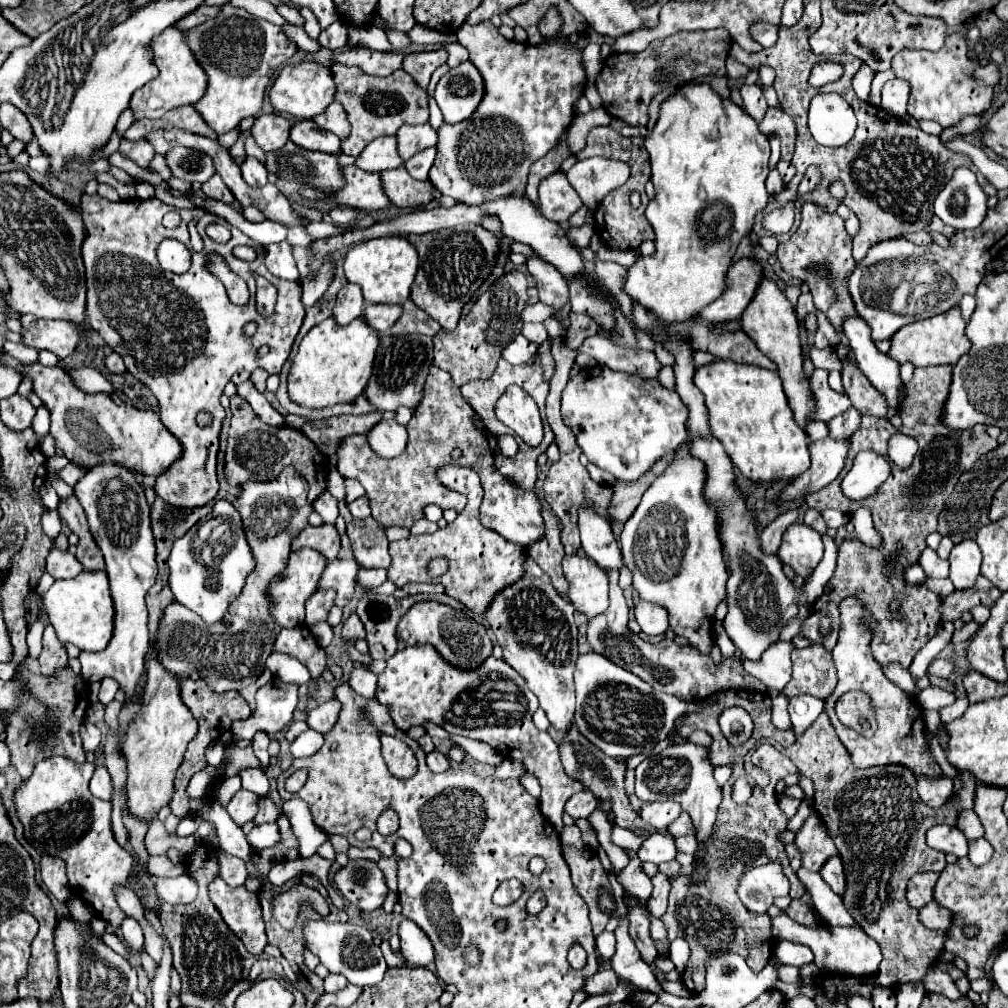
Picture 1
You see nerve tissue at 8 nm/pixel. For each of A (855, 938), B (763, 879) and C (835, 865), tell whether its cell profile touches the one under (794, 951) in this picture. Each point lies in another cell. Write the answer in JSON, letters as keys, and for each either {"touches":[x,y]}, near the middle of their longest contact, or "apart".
{"A":{"touches":[800,944]},"B":"apart","C":"apart"}

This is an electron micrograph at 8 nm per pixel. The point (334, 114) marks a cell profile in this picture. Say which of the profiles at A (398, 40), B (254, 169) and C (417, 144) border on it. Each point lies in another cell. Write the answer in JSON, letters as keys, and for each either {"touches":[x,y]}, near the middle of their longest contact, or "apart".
{"A":"apart","B":"apart","C":"apart"}

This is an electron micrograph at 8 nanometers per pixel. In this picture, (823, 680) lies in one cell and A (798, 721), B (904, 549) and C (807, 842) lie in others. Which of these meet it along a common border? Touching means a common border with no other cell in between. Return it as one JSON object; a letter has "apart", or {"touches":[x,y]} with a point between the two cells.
{"A":{"touches":[809,695]},"B":{"touches":[814,644]},"C":"apart"}

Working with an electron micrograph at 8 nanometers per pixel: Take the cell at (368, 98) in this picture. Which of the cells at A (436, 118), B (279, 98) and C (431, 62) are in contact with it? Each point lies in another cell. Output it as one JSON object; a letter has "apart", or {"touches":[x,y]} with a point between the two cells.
{"A":{"touches":[428,109]},"B":{"touches":[334,83]},"C":{"touches":[413,79]}}

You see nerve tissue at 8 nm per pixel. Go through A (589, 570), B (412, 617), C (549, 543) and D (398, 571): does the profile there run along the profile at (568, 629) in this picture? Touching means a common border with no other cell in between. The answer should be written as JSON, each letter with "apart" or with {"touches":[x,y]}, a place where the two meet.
{"A":{"touches":[571,603]},"B":{"touches":[491,635]},"C":{"touches":[547,577]},"D":{"touches":[507,586]}}

